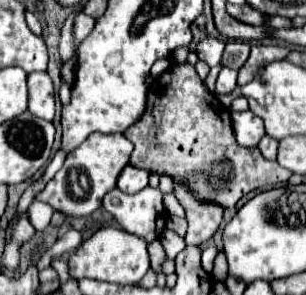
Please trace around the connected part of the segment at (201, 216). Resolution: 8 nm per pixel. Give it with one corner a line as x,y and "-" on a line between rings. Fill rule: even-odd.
174,182
174,194
186,210
188,220
186,244
200,246
202,242
210,240
222,222
224,208
214,202
202,202
194,194
194,190
190,190
184,182

